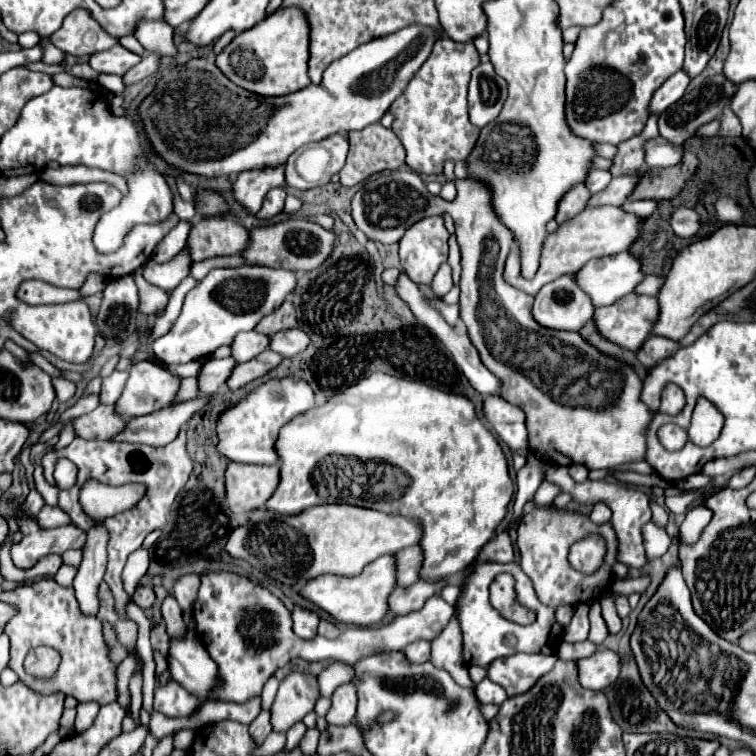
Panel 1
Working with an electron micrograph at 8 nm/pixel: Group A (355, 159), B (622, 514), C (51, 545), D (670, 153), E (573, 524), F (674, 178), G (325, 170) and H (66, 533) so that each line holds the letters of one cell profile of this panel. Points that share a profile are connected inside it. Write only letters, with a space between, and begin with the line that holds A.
A
B
C H
D
E
F
G

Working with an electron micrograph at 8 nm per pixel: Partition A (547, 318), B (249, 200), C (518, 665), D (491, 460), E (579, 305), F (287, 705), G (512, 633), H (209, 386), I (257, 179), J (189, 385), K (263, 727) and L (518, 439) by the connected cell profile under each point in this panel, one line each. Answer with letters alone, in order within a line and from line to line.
A E
B I
C
D
F
G
H
J
K
L

